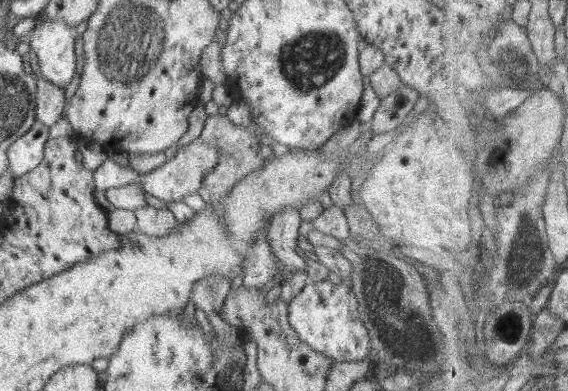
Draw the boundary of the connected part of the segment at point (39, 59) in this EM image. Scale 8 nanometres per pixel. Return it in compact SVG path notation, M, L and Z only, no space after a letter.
M46 19L30 32L36 74L65 90L76 71L74 29L60 19Z

